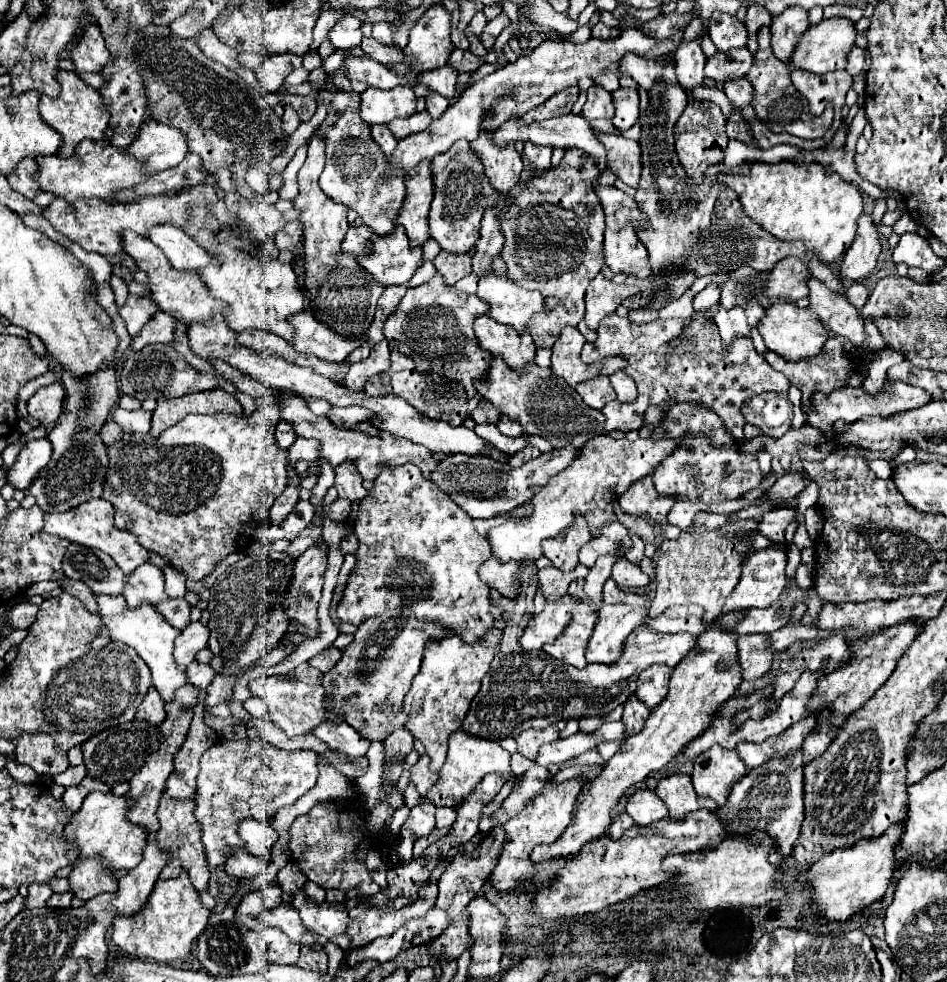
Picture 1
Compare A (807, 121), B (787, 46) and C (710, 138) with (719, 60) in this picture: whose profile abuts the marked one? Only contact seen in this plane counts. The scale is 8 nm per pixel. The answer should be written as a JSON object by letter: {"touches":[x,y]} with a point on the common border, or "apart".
{"A":{"touches":[751,65]},"B":"apart","C":"apart"}

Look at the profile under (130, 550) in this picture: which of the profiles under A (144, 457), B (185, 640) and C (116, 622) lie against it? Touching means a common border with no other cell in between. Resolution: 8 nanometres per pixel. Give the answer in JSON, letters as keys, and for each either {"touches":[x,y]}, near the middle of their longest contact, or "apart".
{"A":{"touches":[125,529]},"B":"apart","C":"apart"}

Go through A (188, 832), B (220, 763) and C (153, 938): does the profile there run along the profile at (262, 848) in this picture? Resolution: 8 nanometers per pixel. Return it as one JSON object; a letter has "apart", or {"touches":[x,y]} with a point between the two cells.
{"A":"apart","B":{"touches":[245,819]},"C":"apart"}

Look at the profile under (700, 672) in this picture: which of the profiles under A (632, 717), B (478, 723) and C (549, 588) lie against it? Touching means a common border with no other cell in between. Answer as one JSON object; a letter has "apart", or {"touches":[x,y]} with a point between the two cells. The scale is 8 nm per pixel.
{"A":{"touches":[643,724]},"B":{"touches":[687,653]},"C":"apart"}

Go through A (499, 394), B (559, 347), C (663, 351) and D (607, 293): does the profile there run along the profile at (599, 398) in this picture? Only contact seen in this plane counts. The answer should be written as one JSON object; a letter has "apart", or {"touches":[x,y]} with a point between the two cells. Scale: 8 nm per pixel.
{"A":{"touches":[585,402]},"B":{"touches":[591,378]},"C":{"touches":[608,402]},"D":"apart"}

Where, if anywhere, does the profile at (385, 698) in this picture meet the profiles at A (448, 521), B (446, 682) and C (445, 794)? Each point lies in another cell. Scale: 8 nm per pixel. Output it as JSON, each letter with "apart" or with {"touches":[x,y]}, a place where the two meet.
{"A":{"touches":[413,614]},"B":{"touches":[417,673]},"C":"apart"}

